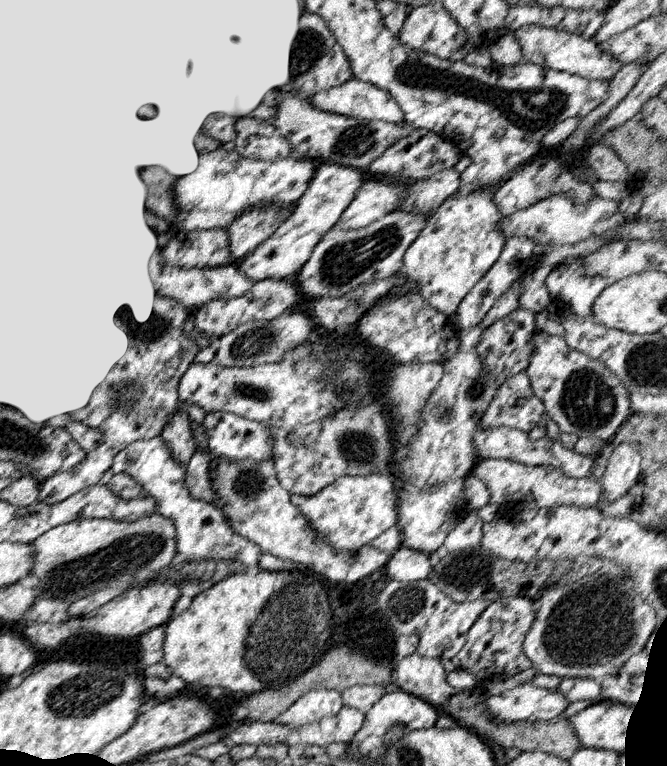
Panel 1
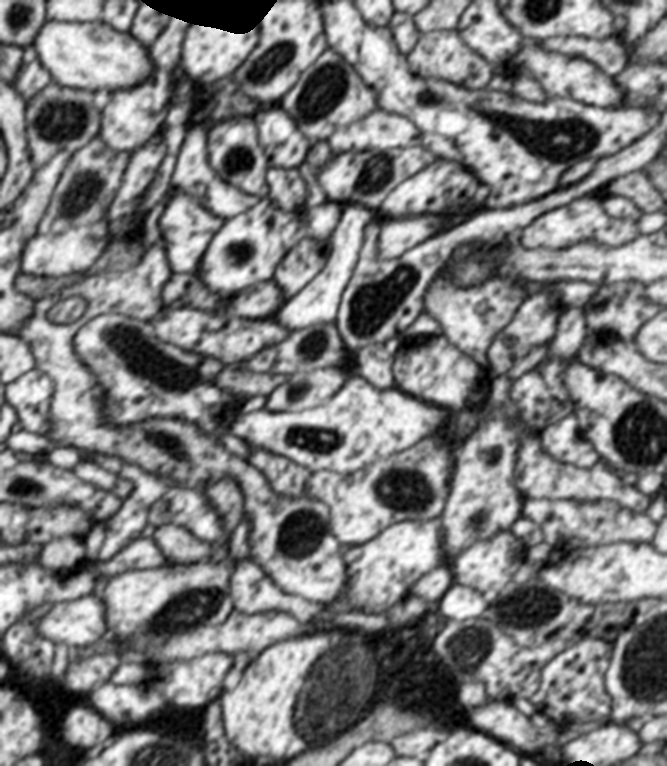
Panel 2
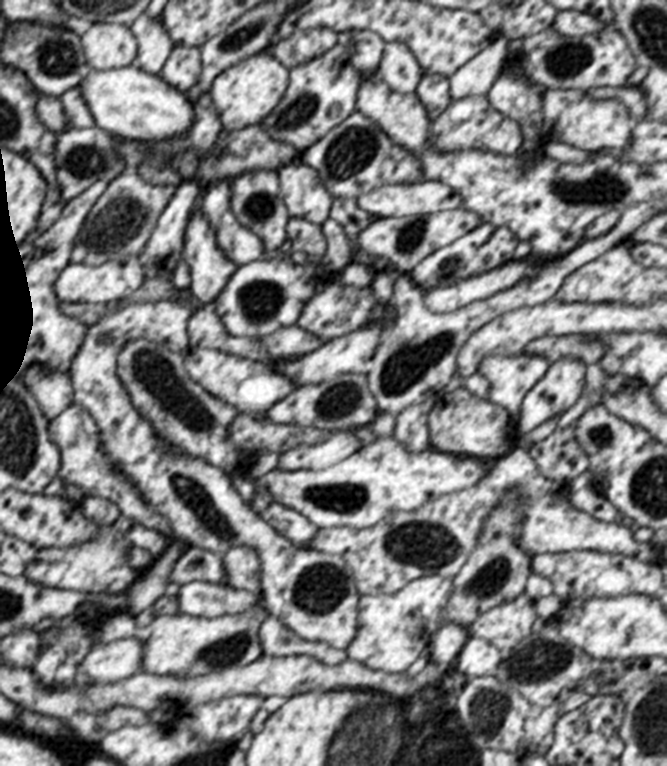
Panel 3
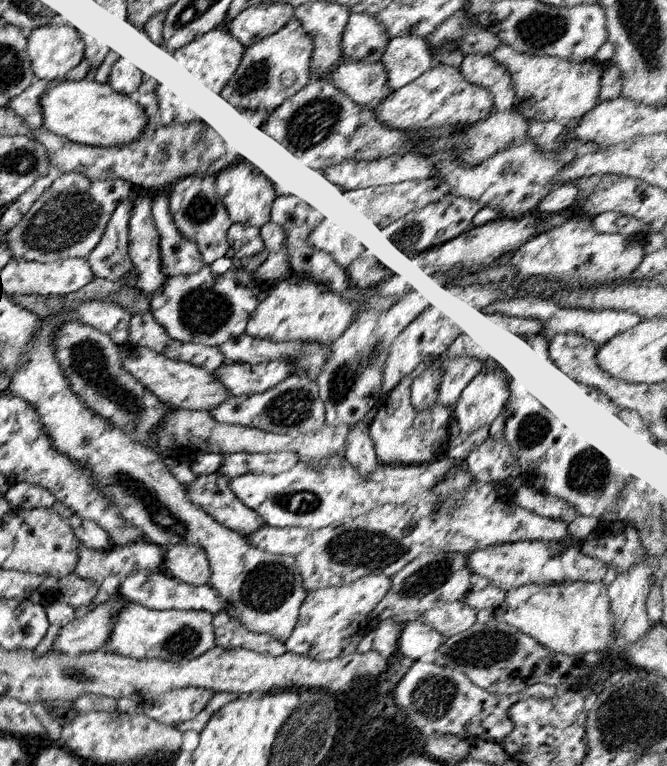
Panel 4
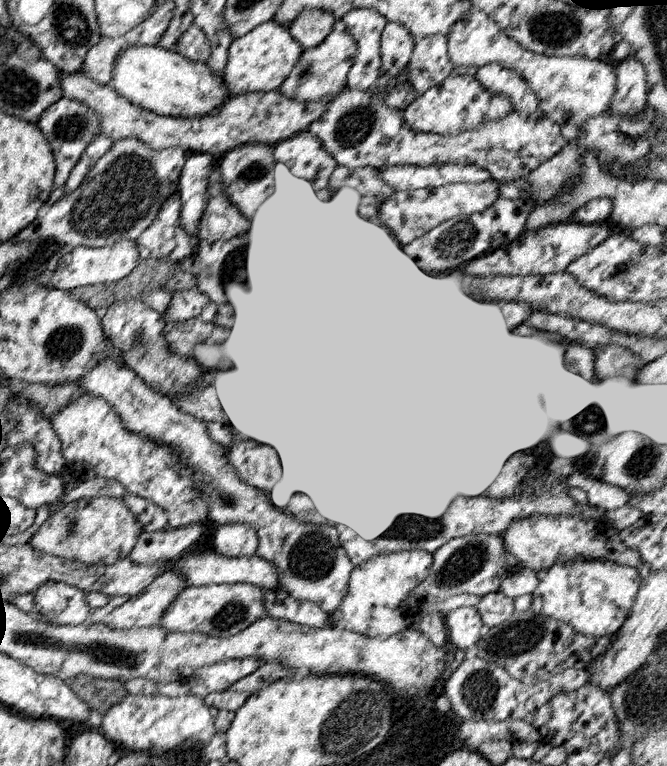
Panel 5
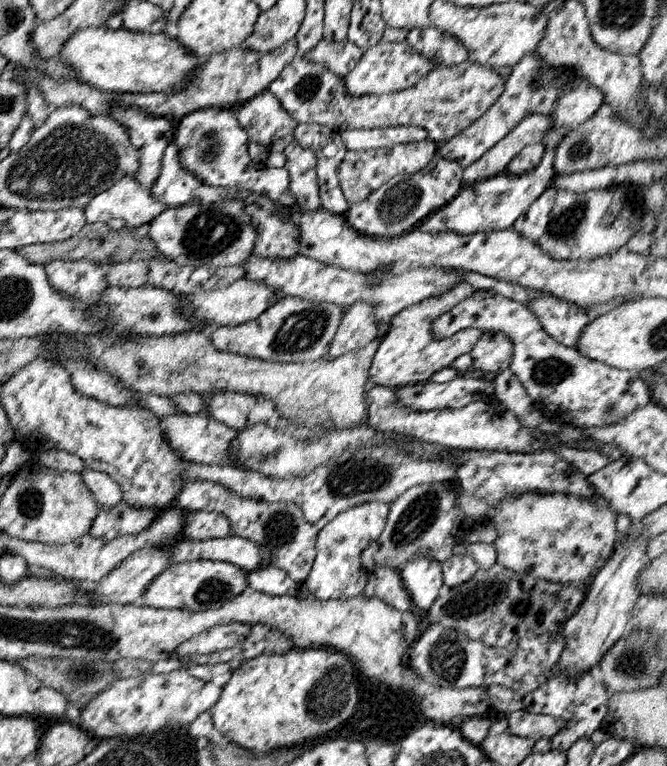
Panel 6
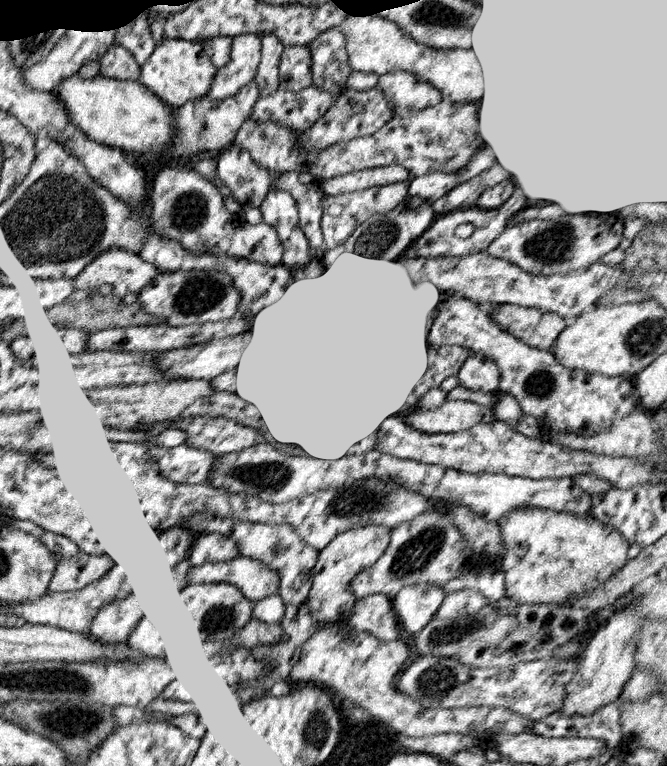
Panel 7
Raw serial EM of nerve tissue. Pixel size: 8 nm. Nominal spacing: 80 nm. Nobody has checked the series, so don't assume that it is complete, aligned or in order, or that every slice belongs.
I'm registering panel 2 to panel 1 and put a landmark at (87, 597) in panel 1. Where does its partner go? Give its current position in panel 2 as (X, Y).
(153, 660)

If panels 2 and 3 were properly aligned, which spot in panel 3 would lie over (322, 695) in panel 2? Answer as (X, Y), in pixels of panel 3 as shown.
(350, 743)

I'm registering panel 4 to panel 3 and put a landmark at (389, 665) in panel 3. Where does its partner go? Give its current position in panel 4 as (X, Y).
(329, 656)

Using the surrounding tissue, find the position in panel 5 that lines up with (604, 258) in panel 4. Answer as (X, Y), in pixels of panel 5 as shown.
(652, 274)

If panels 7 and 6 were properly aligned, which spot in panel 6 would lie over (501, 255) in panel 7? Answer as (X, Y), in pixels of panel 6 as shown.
(529, 235)

